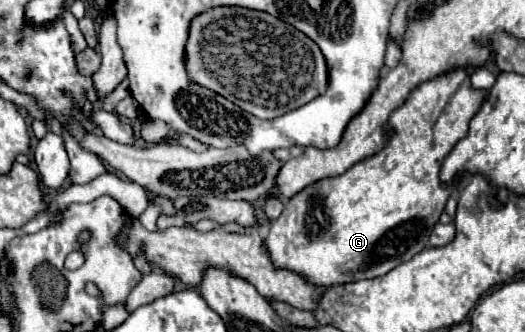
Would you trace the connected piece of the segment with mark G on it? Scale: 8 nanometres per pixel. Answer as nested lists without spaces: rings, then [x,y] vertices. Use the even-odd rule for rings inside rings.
[[[458,71],[458,75],[446,75],[446,79],[432,79],[430,83],[418,85],[410,99],[390,117],[394,135],[380,153],[352,165],[342,175],[308,185],[286,201],[282,215],[272,223],[270,233],[264,239],[264,249],[268,251],[272,265],[304,277],[314,287],[330,289],[332,285],[386,275],[426,249],[430,231],[438,223],[454,189],[442,187],[440,183],[442,163],[454,145],[466,137],[466,127],[478,113],[482,101],[484,91],[472,89],[470,77],[462,75],[462,71]]]

